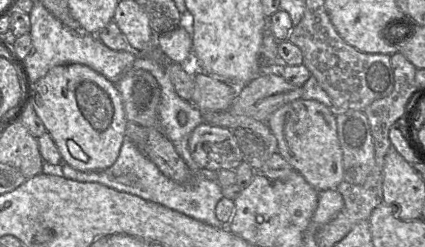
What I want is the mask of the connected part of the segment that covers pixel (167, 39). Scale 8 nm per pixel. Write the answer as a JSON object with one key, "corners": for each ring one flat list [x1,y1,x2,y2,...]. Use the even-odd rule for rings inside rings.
{"corners":[[184,26,156,36,158,47,174,62,188,64,193,58,193,38]]}

